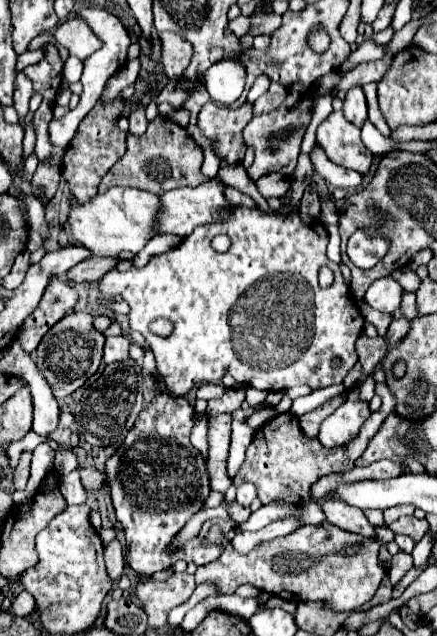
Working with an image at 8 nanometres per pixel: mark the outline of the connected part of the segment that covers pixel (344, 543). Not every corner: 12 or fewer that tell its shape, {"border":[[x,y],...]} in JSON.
{"border":[[328,521],[238,553],[222,543],[196,583],[250,583],[286,601],[352,611],[386,573],[378,541]]}

